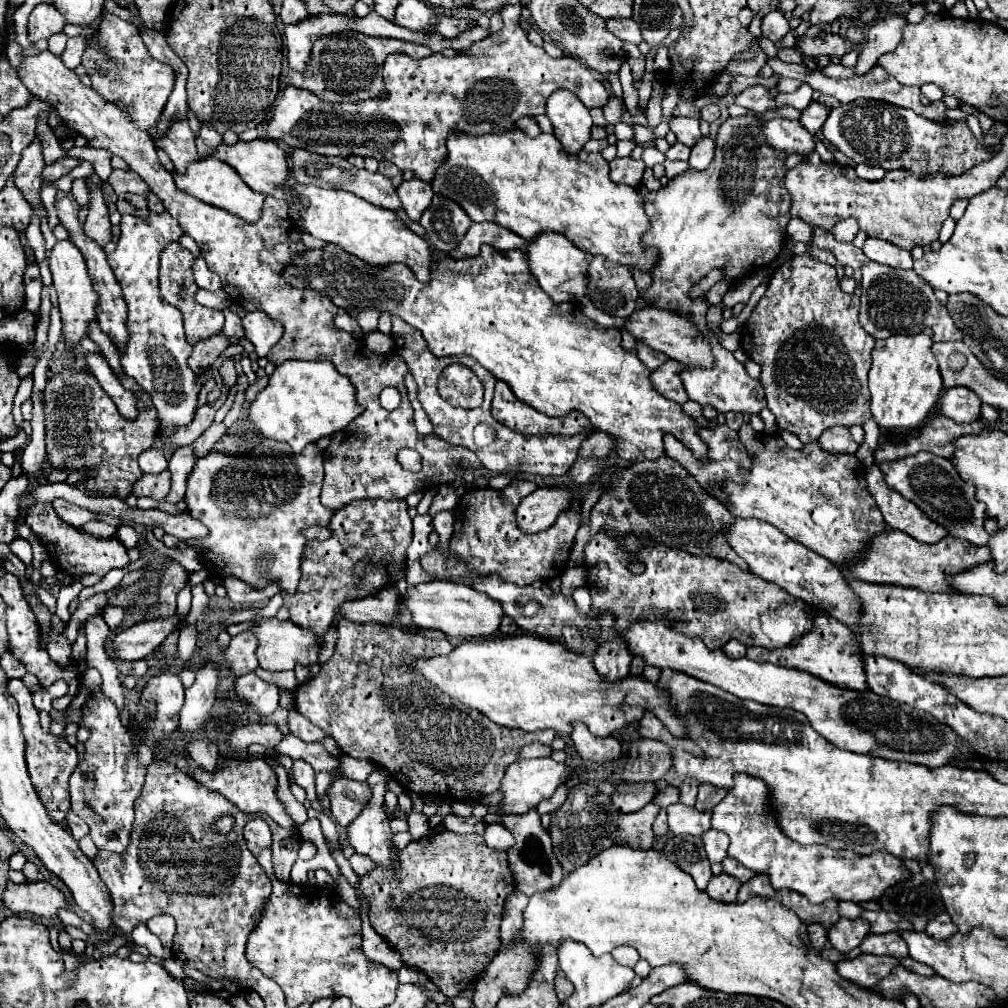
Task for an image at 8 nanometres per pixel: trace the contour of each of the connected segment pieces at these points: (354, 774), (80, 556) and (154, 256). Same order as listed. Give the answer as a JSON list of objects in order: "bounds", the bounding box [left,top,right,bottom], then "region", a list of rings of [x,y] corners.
[{"bounds":[339,754,377,781],"region":[[[345,754],[340,756],[339,760],[339,770],[343,776],[356,781],[366,781],[368,776],[377,768],[372,761],[355,759]]]},{"bounds":[23,503,129,577],"region":[[[34,503],[25,513],[23,521],[31,527],[31,531],[39,537],[39,541],[45,545],[45,549],[51,555],[51,561],[55,565],[59,565],[57,569],[61,569],[63,573],[71,575],[71,577],[79,577],[85,573],[95,573],[95,575],[105,575],[111,569],[123,569],[127,567],[129,555],[127,549],[123,547],[123,543],[117,537],[93,537],[83,533],[81,529],[75,529],[67,523],[63,523],[55,513],[51,503]]]},{"bounds":[107,213,199,427],"region":[[[169,213],[151,215],[149,219],[137,219],[133,215],[121,217],[121,235],[117,249],[107,253],[107,261],[123,289],[123,297],[129,305],[129,343],[121,353],[121,365],[129,377],[133,377],[141,389],[151,395],[157,409],[159,425],[165,427],[187,427],[193,421],[199,399],[197,375],[187,365],[193,347],[185,339],[183,317],[179,309],[167,305],[159,297],[159,253],[171,241],[179,241],[183,229]]]}]

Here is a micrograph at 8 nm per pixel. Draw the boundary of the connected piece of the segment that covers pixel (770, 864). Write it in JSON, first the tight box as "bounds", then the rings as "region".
{"bounds":[711,775,911,903],"region":[[[735,775],[735,785],[729,789],[727,797],[713,807],[713,817],[711,817],[711,825],[717,831],[723,831],[729,835],[731,845],[729,845],[729,857],[739,861],[741,865],[745,865],[747,869],[761,873],[767,871],[771,875],[771,885],[775,889],[791,889],[797,891],[801,895],[805,895],[811,903],[823,903],[827,899],[837,899],[837,901],[855,901],[855,903],[863,903],[863,901],[873,901],[883,897],[883,893],[887,891],[887,887],[897,885],[897,881],[907,881],[907,877],[911,877],[909,869],[903,865],[901,859],[897,859],[895,855],[887,853],[887,851],[879,851],[873,855],[855,855],[853,851],[837,851],[825,845],[799,845],[795,841],[791,841],[789,837],[783,837],[783,831],[779,825],[775,825],[775,821],[771,821],[771,817],[767,817],[765,813],[767,809],[767,787],[763,785],[763,781],[751,777],[751,775]]]}

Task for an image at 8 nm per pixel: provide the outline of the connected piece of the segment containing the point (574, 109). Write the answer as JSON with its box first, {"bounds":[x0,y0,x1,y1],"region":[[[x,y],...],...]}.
{"bounds":[547,91,593,153],"region":[[[555,91],[551,93],[551,97],[547,99],[547,117],[553,125],[553,135],[559,139],[559,143],[563,145],[563,149],[567,153],[579,153],[583,149],[583,145],[591,139],[589,131],[593,127],[589,109],[579,101],[579,97],[575,97],[575,93],[571,91]]]}

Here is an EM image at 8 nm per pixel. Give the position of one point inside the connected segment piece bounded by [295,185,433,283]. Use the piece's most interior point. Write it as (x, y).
(378, 236)

